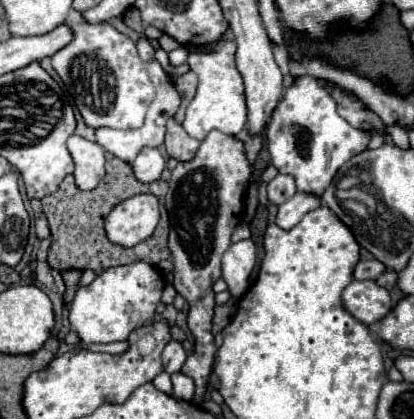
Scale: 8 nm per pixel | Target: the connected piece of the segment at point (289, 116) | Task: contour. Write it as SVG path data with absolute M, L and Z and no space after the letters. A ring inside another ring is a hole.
M304 75L294 79L292 87L284 91L280 105L270 119L266 139L272 165L278 169L278 173L292 175L298 191L322 197L336 171L348 159L366 149L370 135L356 131L338 115L336 101L328 93L324 79Z

